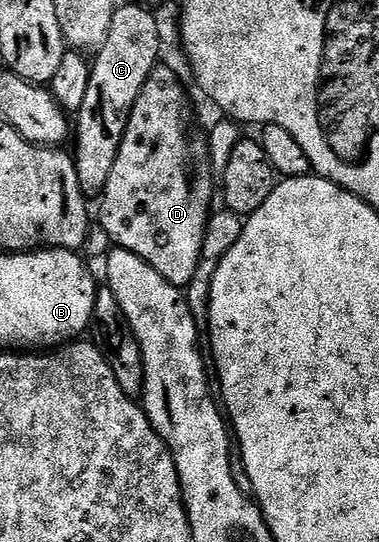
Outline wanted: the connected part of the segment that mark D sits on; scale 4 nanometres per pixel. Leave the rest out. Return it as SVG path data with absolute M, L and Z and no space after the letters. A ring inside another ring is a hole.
M158 65L150 77L146 77L146 85L142 93L138 93L134 109L130 109L126 137L122 137L122 145L118 145L118 158L114 161L114 169L110 169L110 181L106 181L106 189L99 200L100 223L115 246L142 257L142 261L158 269L166 281L184 289L194 277L202 257L214 179L204 170L197 173L196 180L192 180L192 103L179 73L164 66Z

